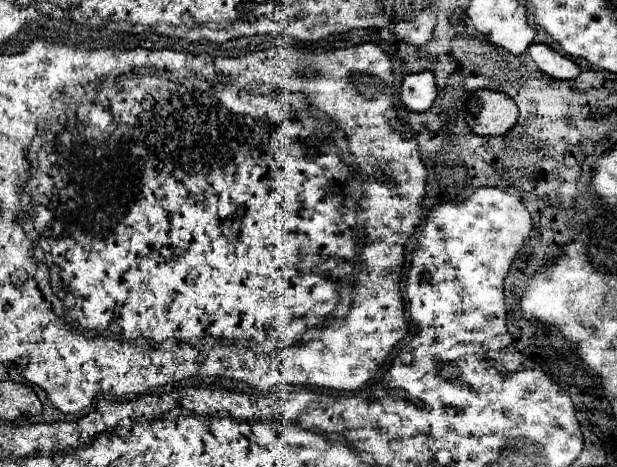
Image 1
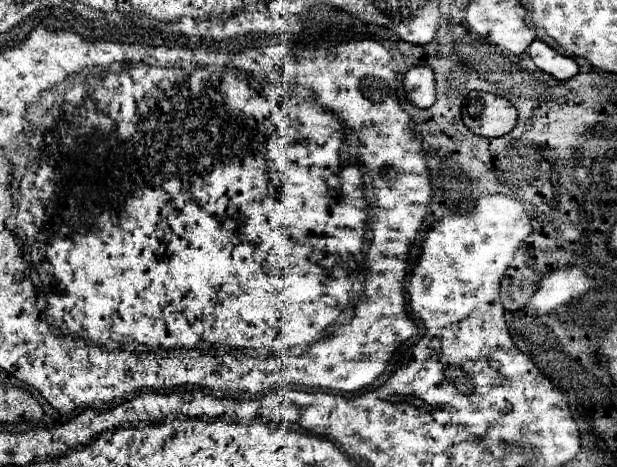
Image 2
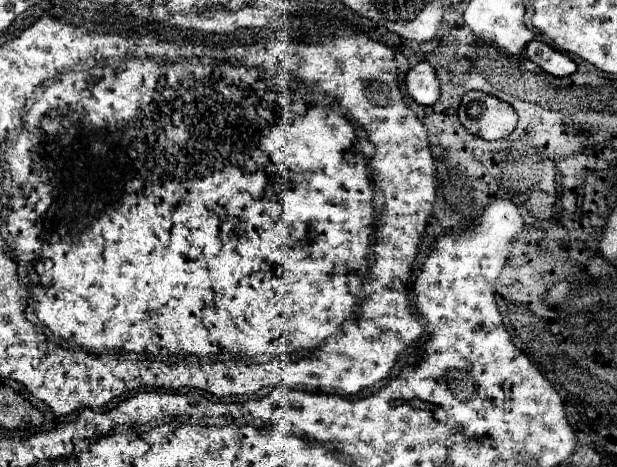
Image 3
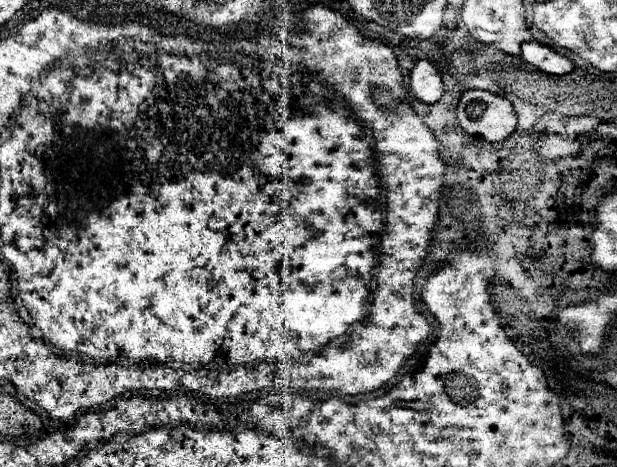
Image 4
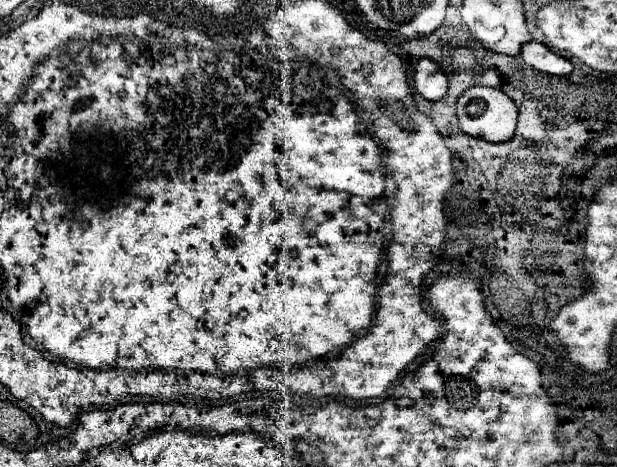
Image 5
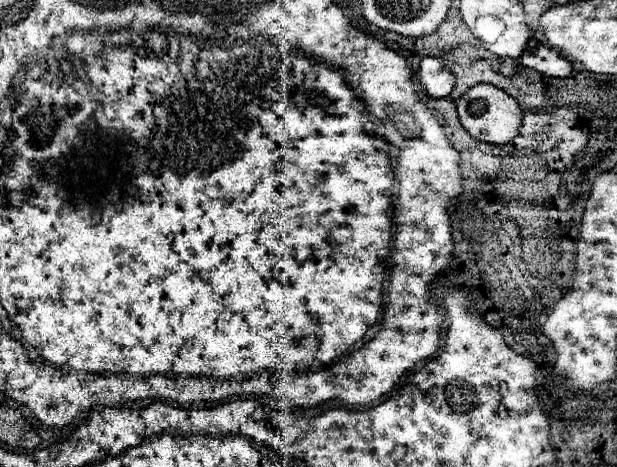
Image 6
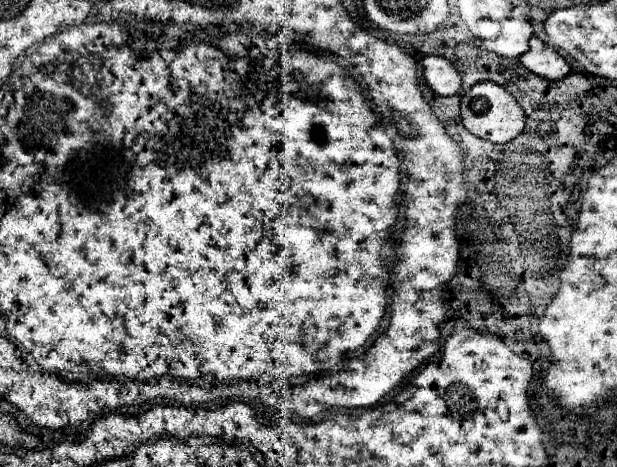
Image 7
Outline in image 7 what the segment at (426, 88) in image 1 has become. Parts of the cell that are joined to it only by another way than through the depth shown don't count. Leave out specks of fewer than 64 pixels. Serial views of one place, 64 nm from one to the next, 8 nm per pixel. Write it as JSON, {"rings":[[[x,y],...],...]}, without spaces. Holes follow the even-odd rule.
{"rings":[[[424,56],[424,80],[436,96],[454,96],[460,92],[460,76],[442,56]]]}

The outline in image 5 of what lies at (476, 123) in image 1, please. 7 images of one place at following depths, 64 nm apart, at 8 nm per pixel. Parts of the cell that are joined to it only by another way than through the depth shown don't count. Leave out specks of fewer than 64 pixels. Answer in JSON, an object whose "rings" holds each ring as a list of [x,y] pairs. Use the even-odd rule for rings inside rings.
{"rings":[[[474,86],[468,88],[460,98],[458,98],[458,122],[460,128],[474,136],[474,138],[482,138],[486,142],[506,142],[514,136],[516,130],[516,120],[518,118],[518,110],[516,104],[500,90],[496,88],[486,88],[486,86]]]}

